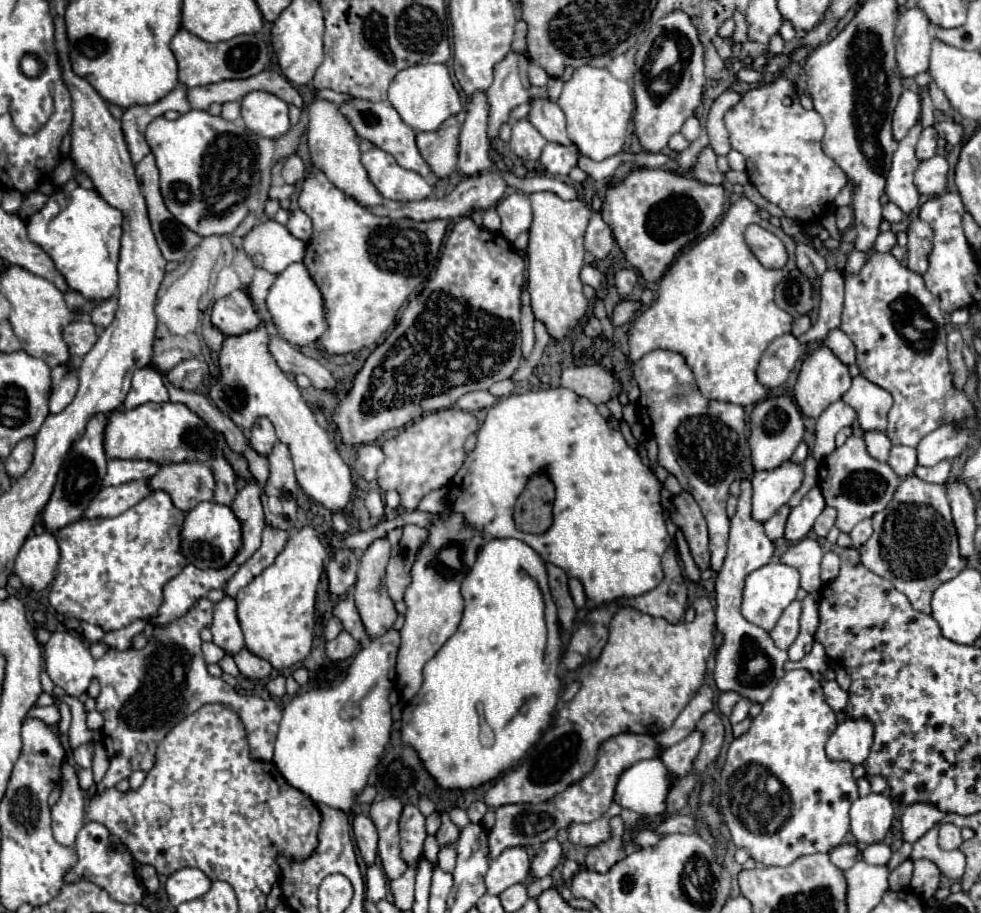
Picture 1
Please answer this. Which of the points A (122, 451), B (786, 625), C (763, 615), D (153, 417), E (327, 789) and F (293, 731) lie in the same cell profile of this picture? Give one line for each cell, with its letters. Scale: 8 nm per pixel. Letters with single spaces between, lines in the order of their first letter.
A D
B
C
E F

